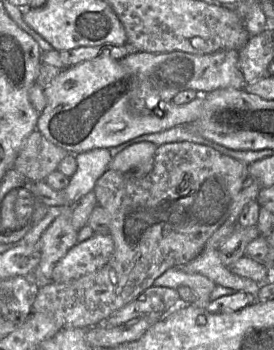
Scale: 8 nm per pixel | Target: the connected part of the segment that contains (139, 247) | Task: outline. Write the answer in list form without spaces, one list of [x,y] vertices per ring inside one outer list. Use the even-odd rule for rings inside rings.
[[[176,142],[167,143],[157,146],[157,150],[154,156],[154,165],[152,170],[147,174],[136,174],[133,172],[123,173],[108,168],[104,174],[99,178],[95,187],[94,193],[96,195],[97,203],[101,205],[108,213],[110,218],[110,235],[114,242],[114,252],[109,261],[100,269],[84,275],[78,279],[66,282],[66,283],[53,283],[50,282],[46,285],[39,287],[37,296],[33,303],[33,313],[42,313],[47,316],[55,317],[57,321],[61,321],[63,328],[90,328],[105,322],[105,319],[111,315],[114,311],[125,306],[129,302],[133,301],[147,288],[153,286],[155,279],[162,275],[170,268],[181,266],[194,258],[196,258],[205,248],[208,239],[212,234],[225,223],[228,219],[232,203],[239,193],[245,179],[249,176],[248,165],[244,162],[222,154],[221,152],[193,142]],[[174,171],[182,171],[186,175],[180,183],[180,191],[176,192],[169,187],[169,177]]]

